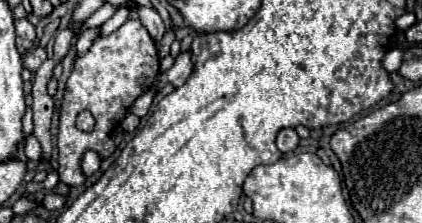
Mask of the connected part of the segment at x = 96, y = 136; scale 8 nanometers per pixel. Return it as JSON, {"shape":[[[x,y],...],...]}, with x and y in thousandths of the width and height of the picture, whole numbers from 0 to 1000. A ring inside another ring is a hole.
{"shape":[[[308,85],[265,157],[227,175],[209,238],[175,274],[175,309],[156,363],[142,480],[142,587],[166,587],[166,830],[199,821],[199,785],[190,758],[190,713],[199,677],[227,677],[242,713],[270,695],[275,650],[265,623],[265,578],[294,534],[313,462],[365,381],[374,327],[374,229],[365,175],[355,166],[332,85]],[[194,489],[218,498],[227,534],[227,570],[209,596],[180,570],[180,516]]]}

